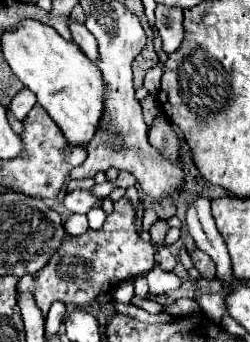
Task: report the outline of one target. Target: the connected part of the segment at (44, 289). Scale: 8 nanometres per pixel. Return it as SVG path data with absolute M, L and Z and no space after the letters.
M126 197L114 203L114 211L106 217L104 227L94 231L88 229L84 235L64 239L64 245L52 255L52 259L34 275L24 275L18 281L18 291L28 291L34 295L36 305L42 313L48 313L48 307L54 301L66 305L88 307L100 293L116 289L120 283L136 279L148 273L156 265L156 249L152 243L140 239L134 229L134 209Z

